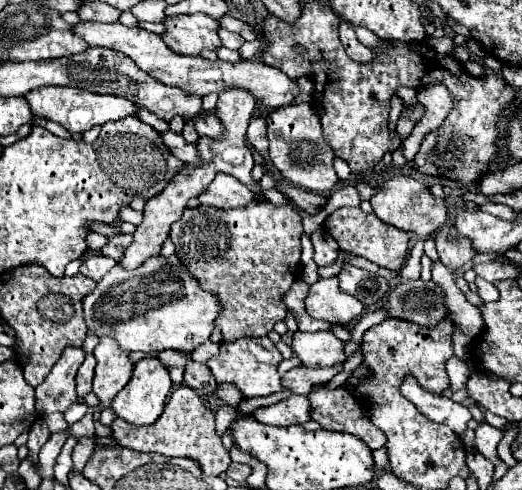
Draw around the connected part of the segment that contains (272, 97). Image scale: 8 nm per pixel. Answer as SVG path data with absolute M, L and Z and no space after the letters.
M80 22L74 26L74 32L78 36L82 36L90 46L102 46L102 48L124 52L128 58L134 60L134 64L140 70L148 72L150 76L154 76L156 80L160 80L166 86L178 86L192 96L206 96L210 92L220 94L226 88L242 88L254 96L258 106L280 108L280 106L290 104L298 94L294 80L290 80L282 70L272 68L264 62L250 62L250 60L242 62L240 60L240 62L232 64L232 62L222 62L222 60L210 62L210 60L204 60L202 56L182 56L182 54L170 52L170 48L164 44L162 36L142 30L142 28L128 28L118 22L114 22L114 24Z

